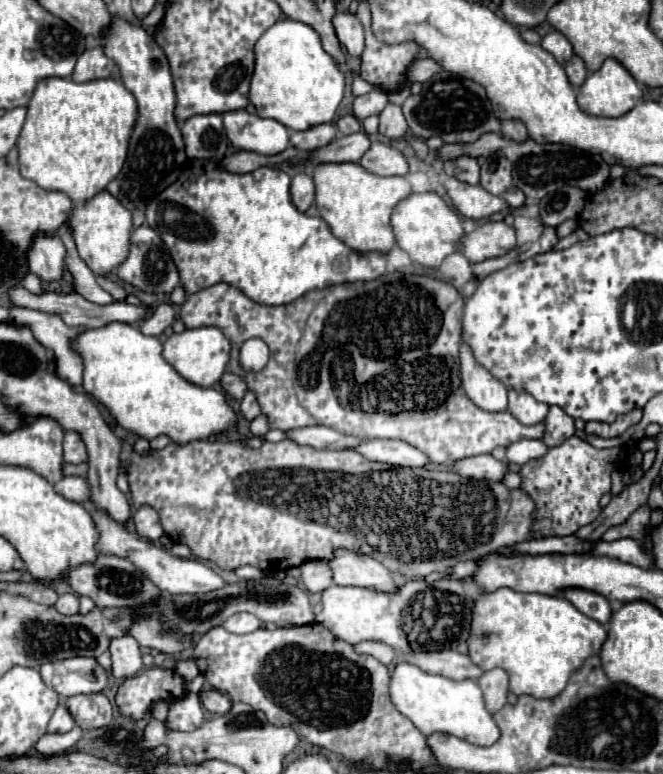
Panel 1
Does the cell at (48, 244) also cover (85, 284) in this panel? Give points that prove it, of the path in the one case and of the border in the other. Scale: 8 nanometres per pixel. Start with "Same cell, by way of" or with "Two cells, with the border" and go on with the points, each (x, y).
Two cells, with the border (58, 233), (60, 239), (64, 242), (64, 245), (67, 249), (66, 263), (68, 271)

